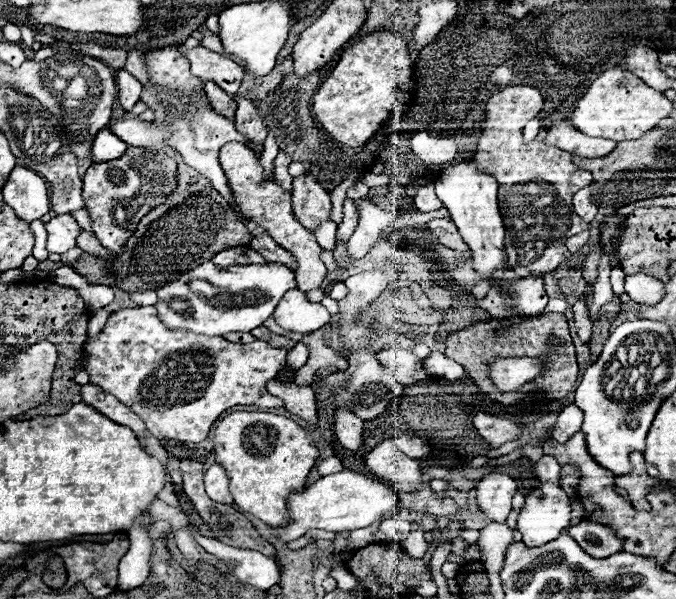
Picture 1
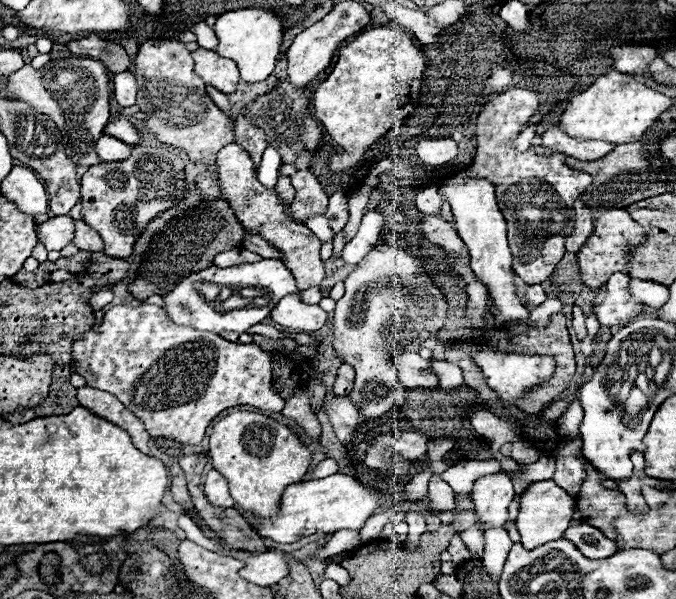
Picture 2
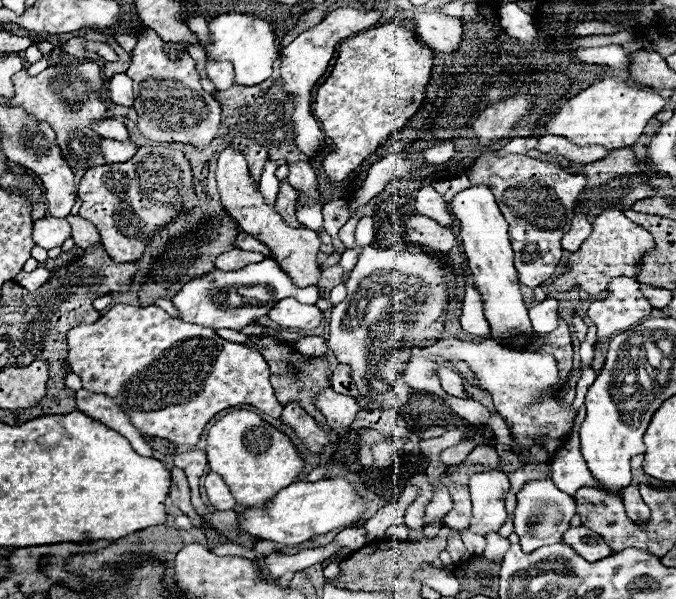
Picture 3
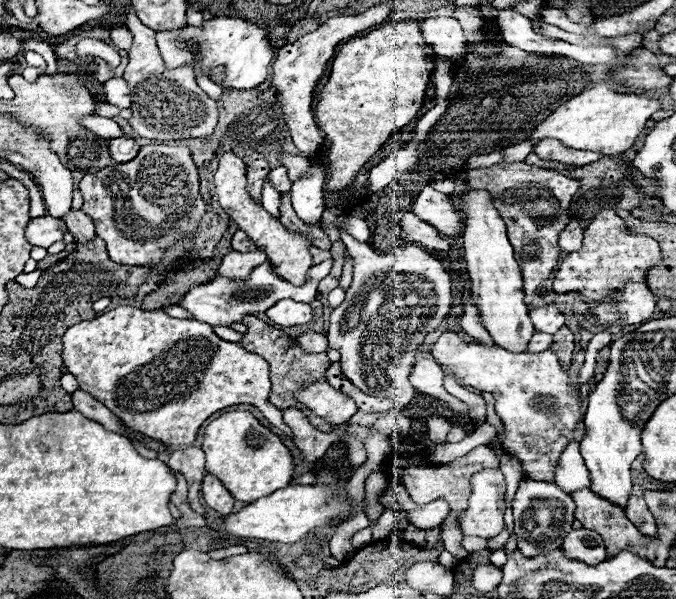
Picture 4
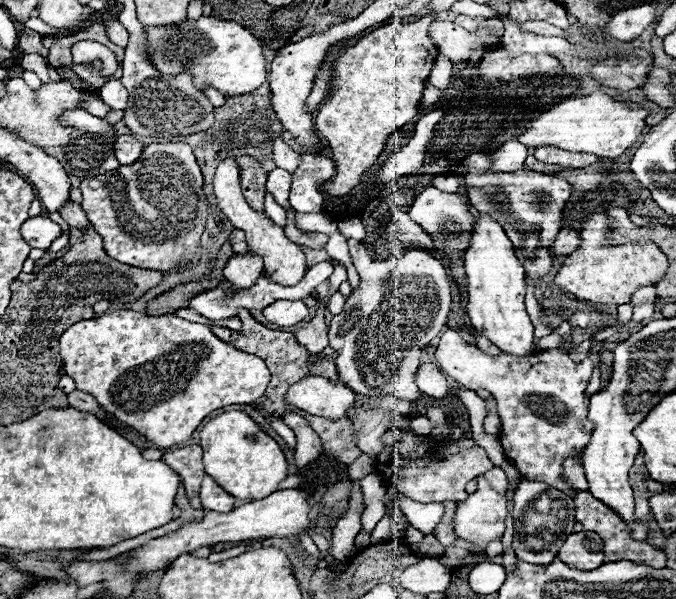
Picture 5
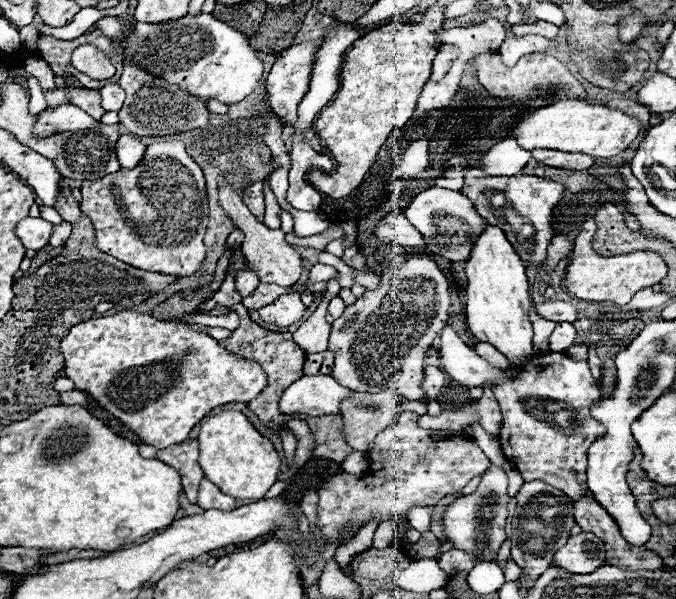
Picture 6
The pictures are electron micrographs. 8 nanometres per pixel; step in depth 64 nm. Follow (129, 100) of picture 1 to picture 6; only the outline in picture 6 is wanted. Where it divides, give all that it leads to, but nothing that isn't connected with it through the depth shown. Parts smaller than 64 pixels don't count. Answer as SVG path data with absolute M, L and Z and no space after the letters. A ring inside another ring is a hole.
M106 84L102 90L100 90L100 106L106 110L106 112L118 112L124 104L124 90L120 90L118 84Z

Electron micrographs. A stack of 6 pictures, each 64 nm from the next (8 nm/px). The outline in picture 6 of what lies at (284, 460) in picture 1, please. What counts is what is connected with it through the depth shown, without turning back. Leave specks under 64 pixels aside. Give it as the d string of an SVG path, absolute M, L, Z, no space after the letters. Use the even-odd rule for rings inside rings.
M228 410L216 416L210 416L198 434L200 444L200 466L204 476L216 484L224 494L234 498L252 498L262 500L264 494L274 484L276 476L280 474L280 456L276 454L272 442L264 438L242 412Z

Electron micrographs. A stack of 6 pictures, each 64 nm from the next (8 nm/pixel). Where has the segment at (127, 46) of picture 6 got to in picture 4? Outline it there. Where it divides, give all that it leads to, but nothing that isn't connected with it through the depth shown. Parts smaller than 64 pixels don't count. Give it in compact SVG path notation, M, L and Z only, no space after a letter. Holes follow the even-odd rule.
M210 18L202 22L202 28L186 26L182 30L156 32L156 44L168 70L180 68L184 64L196 66L194 54L198 54L202 74L210 76L214 68L222 66L224 68L222 86L234 90L252 90L260 86L268 78L268 64L272 60L272 48L264 36L264 30L242 18Z

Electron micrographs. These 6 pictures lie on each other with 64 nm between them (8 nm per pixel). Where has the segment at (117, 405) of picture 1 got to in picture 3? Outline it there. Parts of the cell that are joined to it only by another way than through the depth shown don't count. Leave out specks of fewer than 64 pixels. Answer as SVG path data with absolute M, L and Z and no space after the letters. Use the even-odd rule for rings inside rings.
M80 388L76 392L76 408L80 412L84 412L90 418L96 418L98 422L104 422L106 426L110 426L112 430L118 430L122 436L126 436L132 444L132 448L145 457L152 457L154 450L146 444L146 440L142 438L140 432L134 430L134 426L130 424L128 416L124 412L120 412L116 408L116 404L112 404L110 398L88 392L84 388Z

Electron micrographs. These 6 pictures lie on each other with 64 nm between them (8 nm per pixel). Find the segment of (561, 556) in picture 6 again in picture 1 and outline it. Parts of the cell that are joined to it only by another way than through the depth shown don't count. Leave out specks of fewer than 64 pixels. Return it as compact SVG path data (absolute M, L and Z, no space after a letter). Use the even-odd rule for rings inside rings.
M582 520L576 526L568 528L568 534L580 544L580 548L592 558L608 558L622 550L620 538L608 530L608 526L600 526L588 520Z

